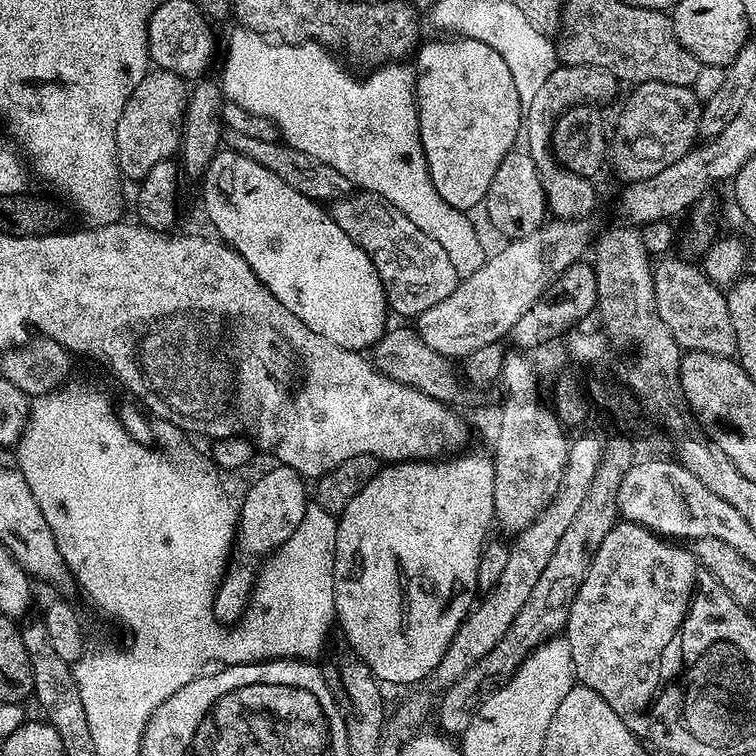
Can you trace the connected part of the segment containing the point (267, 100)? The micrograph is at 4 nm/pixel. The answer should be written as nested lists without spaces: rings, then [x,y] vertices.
[[[306,40],[298,44],[284,42],[276,52],[276,64],[222,64],[222,92],[231,103],[242,106],[259,116],[270,118],[278,126],[283,143],[311,154],[318,162],[334,166],[346,174],[357,189],[381,196],[393,204],[422,234],[440,236],[444,244],[472,244],[477,225],[467,220],[459,208],[442,202],[428,173],[426,158],[420,141],[420,123],[416,113],[416,72],[408,62],[393,62],[377,67],[373,76],[359,80],[351,76],[323,44]]]

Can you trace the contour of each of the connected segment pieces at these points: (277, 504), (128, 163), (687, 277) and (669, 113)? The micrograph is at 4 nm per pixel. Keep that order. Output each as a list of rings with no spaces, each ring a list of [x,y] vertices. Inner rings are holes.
[[[281,464],[273,465],[272,470],[262,475],[246,492],[243,502],[240,502],[237,515],[236,552],[250,560],[256,556],[266,558],[285,544],[294,530],[298,528],[305,512],[310,507],[310,498],[306,496],[305,479],[297,474],[292,467]]]
[[[150,70],[134,86],[134,94],[130,94],[130,102],[126,102],[122,118],[118,118],[116,131],[116,167],[121,177],[129,176],[133,182],[139,182],[158,162],[171,160],[179,153],[188,93],[185,77],[163,70]]]
[[[664,260],[652,273],[654,302],[666,330],[674,334],[681,349],[715,356],[736,356],[736,331],[731,325],[728,297],[708,281],[699,267],[684,260]]]
[[[651,80],[645,84],[637,84],[631,89],[628,96],[628,105],[620,112],[620,121],[616,124],[616,133],[610,136],[610,164],[616,167],[620,176],[625,176],[625,181],[631,182],[650,178],[658,174],[658,170],[666,170],[678,158],[682,158],[691,150],[698,140],[699,116],[701,101],[696,99],[691,88],[674,86],[661,80]]]

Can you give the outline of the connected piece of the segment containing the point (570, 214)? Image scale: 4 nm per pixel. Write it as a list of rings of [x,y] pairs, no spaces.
[[[569,64],[557,66],[550,74],[550,78],[546,78],[546,82],[542,82],[542,87],[538,89],[538,94],[534,94],[531,107],[533,109],[540,108],[540,112],[530,112],[534,110],[528,110],[523,113],[522,132],[525,137],[528,135],[528,144],[526,144],[526,148],[527,151],[531,152],[534,158],[534,166],[540,175],[540,182],[544,187],[544,197],[548,203],[548,211],[553,217],[562,220],[580,220],[584,218],[584,215],[592,208],[592,199],[595,198],[596,192],[592,189],[593,181],[589,179],[589,177],[579,176],[576,173],[569,172],[567,168],[561,167],[550,155],[545,141],[540,141],[540,136],[548,138],[552,134],[552,125],[554,121],[552,117],[552,108],[556,108],[555,110],[563,110],[571,108],[574,105],[581,105],[583,102],[596,102],[596,99],[603,94],[604,87],[607,86],[608,80],[610,81],[610,74],[605,68],[595,68],[594,66],[570,66]]]

